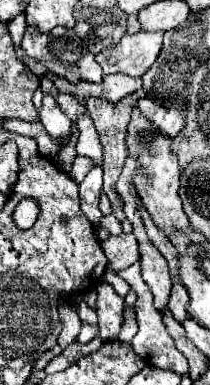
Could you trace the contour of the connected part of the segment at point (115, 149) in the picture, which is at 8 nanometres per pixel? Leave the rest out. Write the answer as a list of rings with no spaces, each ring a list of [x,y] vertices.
[[[138,90],[138,92],[134,92],[134,94],[126,96],[126,98],[122,98],[122,100],[116,102],[116,104],[102,102],[102,100],[88,100],[88,104],[86,104],[86,106],[88,106],[88,114],[90,114],[92,120],[94,120],[94,126],[96,126],[98,134],[100,134],[100,142],[102,142],[102,146],[104,146],[104,164],[102,164],[102,168],[104,168],[104,192],[106,192],[106,196],[110,198],[112,208],[114,208],[114,216],[116,216],[120,222],[126,220],[124,210],[122,210],[122,204],[124,204],[124,202],[122,202],[122,198],[118,198],[118,192],[114,190],[114,186],[116,186],[118,174],[122,172],[122,166],[124,166],[124,162],[126,162],[126,128],[128,128],[128,122],[130,122],[130,114],[132,114],[136,102],[138,102],[142,96],[144,96],[144,90]]]

